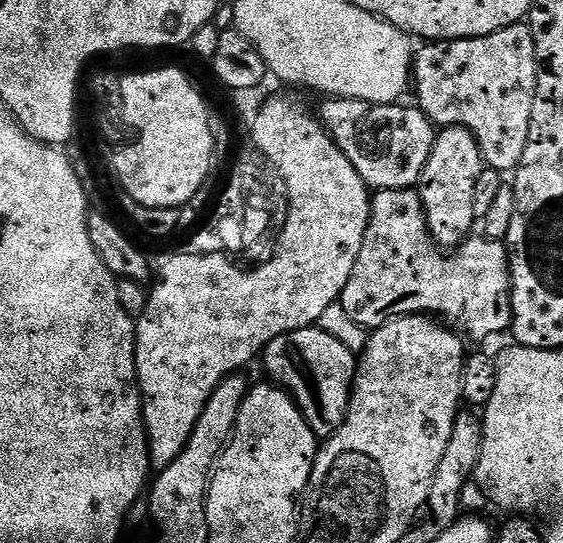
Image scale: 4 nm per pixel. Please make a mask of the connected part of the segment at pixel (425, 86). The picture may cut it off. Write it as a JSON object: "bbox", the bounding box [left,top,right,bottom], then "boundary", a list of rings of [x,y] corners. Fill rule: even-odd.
{"bbox":[412,24,537,173],"boundary":[[[528,24],[512,25],[482,37],[468,37],[458,41],[434,41],[425,43],[416,50],[412,84],[417,85],[417,101],[421,112],[437,127],[458,125],[470,129],[481,148],[490,170],[505,173],[516,170],[529,142],[531,131],[531,107],[535,103],[537,86],[537,64],[535,43],[531,39]]]}

